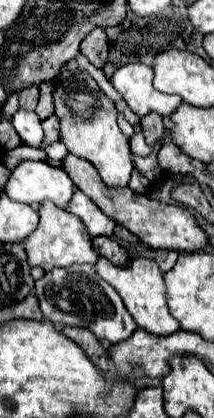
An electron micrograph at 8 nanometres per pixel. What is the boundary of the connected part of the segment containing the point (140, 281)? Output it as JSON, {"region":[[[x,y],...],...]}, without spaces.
{"region":[[[99,257],[99,261],[95,263],[95,271],[101,279],[105,279],[111,287],[115,287],[115,291],[121,295],[127,311],[131,313],[131,317],[135,319],[135,323],[153,333],[153,335],[169,335],[173,331],[179,329],[177,319],[169,313],[167,309],[167,301],[165,301],[165,281],[163,281],[163,273],[157,267],[155,261],[151,259],[143,259],[143,257],[135,257],[129,261],[129,265],[125,267],[115,267],[113,263],[105,261],[103,257]]]}

